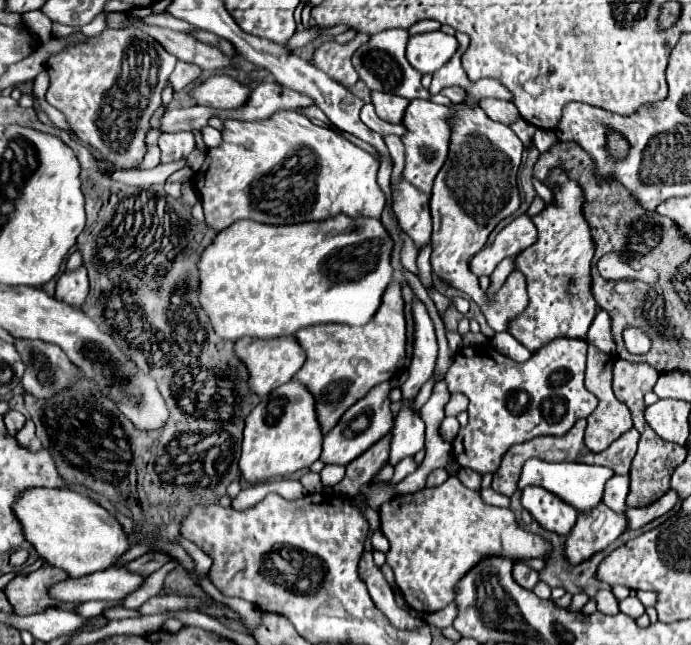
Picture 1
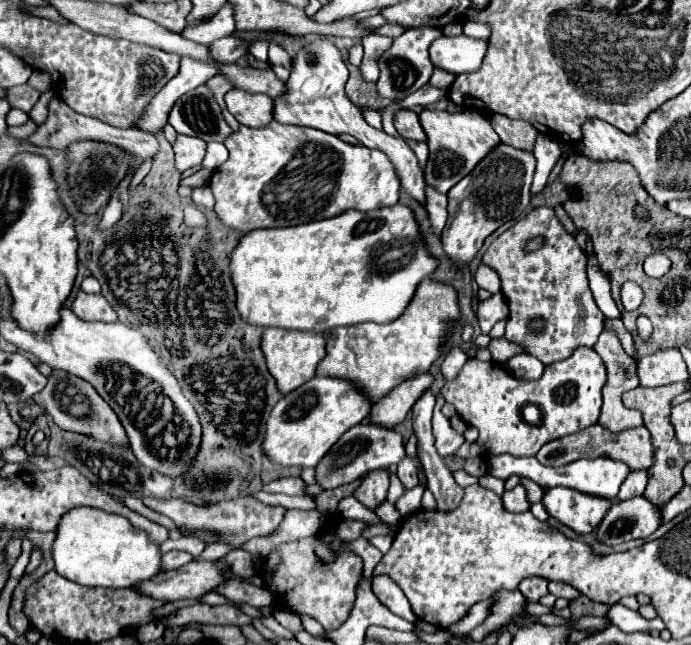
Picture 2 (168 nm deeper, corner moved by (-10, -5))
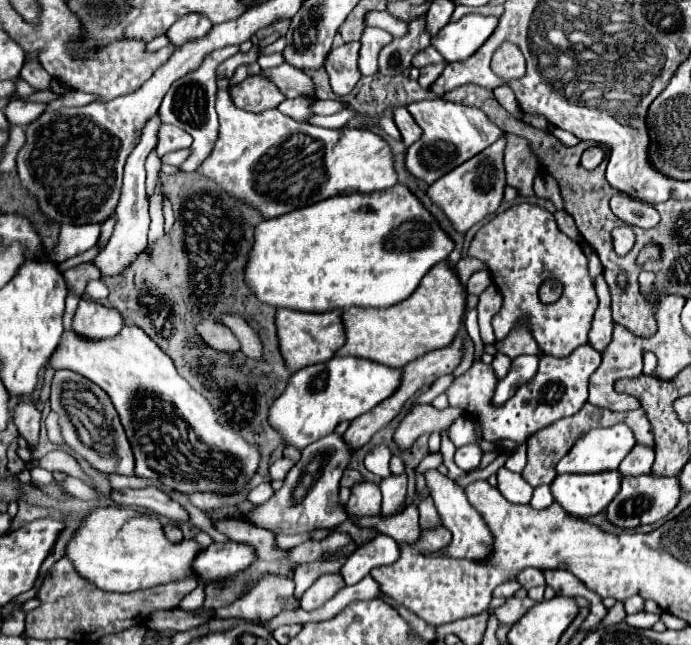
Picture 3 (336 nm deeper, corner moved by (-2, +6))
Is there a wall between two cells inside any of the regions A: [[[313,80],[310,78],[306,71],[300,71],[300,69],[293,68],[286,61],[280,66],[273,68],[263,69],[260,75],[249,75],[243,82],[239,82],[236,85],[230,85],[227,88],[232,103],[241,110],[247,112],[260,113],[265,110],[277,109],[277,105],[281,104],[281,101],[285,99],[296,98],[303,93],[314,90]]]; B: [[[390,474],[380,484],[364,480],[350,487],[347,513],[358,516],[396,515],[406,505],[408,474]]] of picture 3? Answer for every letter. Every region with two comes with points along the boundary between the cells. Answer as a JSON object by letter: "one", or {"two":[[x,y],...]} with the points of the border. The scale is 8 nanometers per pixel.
{"A":{"two":[[260,75],[264,75],[285,98]]},"B":{"two":[[379,484],[380,499],[381,514]]}}

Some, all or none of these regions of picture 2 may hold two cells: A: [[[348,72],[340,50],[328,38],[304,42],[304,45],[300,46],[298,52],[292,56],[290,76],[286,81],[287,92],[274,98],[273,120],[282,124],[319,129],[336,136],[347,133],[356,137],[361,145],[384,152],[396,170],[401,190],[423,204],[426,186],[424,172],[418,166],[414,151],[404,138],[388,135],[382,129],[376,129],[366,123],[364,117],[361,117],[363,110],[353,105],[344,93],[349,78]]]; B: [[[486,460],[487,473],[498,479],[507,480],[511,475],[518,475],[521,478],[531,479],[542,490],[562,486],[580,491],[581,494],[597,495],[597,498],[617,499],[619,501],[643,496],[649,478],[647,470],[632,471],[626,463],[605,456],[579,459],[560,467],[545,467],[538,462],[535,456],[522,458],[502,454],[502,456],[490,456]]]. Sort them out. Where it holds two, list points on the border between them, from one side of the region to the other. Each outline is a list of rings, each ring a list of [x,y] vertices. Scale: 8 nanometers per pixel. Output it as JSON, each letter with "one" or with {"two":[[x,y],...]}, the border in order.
{"A":"one","B":{"two":[[631,470],[621,483],[616,498]]}}

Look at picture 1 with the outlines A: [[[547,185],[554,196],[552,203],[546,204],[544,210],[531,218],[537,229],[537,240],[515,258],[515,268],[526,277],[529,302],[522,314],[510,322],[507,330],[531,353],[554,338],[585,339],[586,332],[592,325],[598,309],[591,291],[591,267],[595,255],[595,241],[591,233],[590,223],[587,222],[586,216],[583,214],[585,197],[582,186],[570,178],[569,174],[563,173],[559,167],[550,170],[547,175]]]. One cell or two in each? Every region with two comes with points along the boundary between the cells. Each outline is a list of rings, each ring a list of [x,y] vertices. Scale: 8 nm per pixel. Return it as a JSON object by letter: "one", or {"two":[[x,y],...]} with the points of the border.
{"A":"one"}

